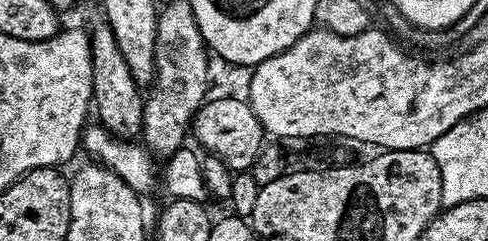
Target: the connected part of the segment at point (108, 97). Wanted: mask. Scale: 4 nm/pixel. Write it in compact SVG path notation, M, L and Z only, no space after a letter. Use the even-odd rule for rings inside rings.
M100 20L93 30L90 30L88 40L92 53L92 101L94 114L98 117L99 125L106 127L110 133L121 140L132 140L144 128L145 95L141 87L136 85L134 76L130 76L130 68L126 68L126 59L118 48L118 40L108 27L107 21Z

